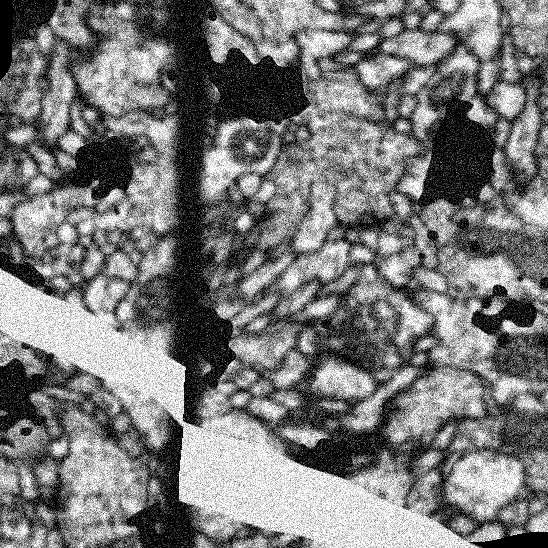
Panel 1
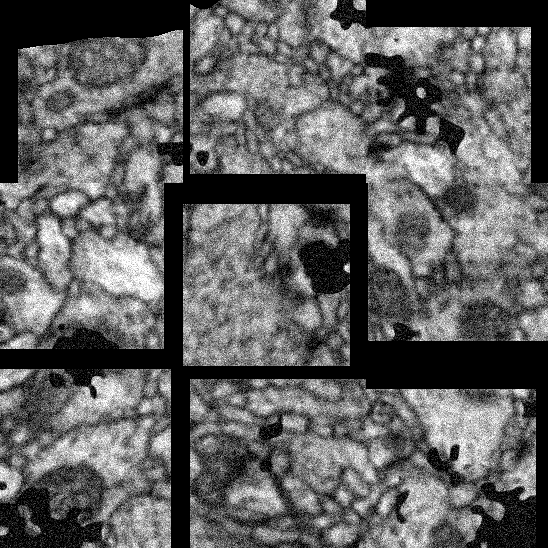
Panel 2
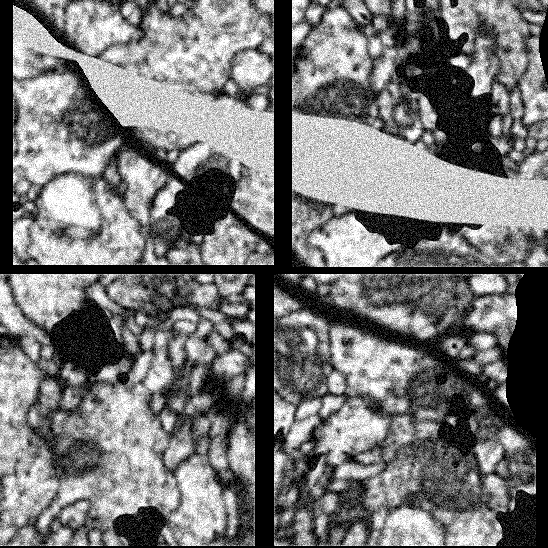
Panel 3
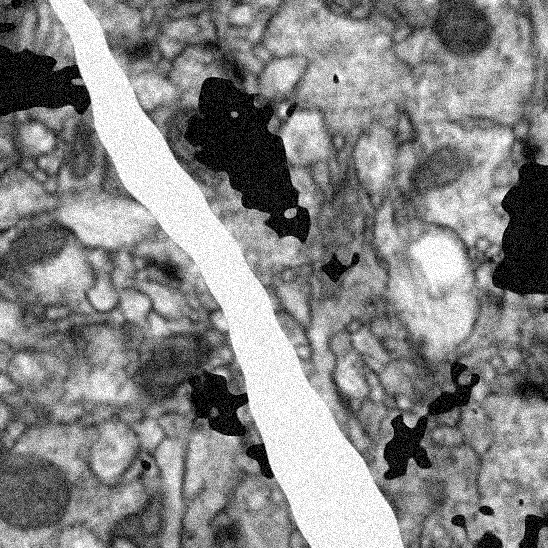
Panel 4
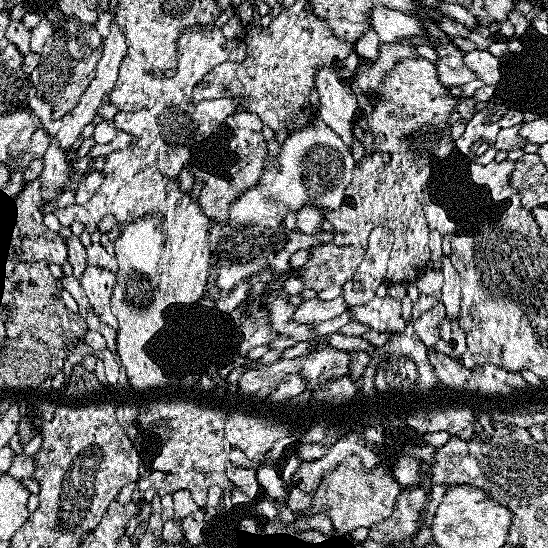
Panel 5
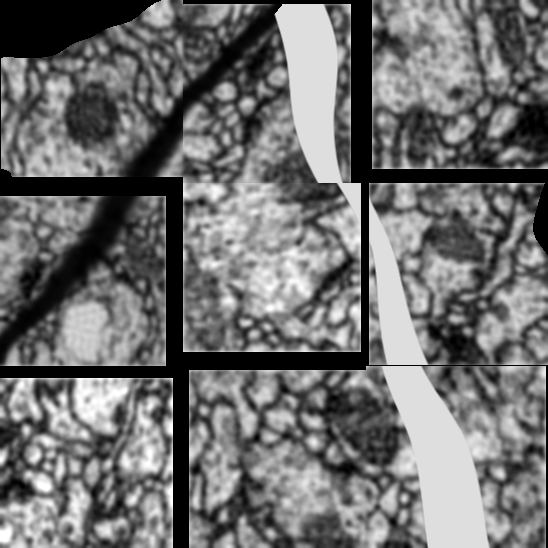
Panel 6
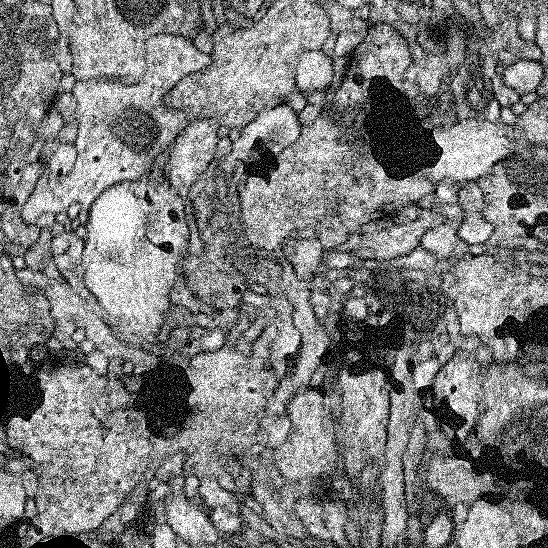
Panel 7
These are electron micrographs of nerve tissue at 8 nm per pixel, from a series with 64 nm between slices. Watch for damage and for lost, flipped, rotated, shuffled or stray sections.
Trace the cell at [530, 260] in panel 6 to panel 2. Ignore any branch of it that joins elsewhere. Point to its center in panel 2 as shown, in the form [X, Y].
[14, 373]

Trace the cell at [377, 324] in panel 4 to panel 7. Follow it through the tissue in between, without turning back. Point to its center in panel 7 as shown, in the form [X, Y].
[177, 317]

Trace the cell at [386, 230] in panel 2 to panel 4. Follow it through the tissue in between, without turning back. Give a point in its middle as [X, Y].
[375, 156]

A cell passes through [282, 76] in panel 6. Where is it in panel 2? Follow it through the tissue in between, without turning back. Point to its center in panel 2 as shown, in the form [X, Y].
[178, 175]

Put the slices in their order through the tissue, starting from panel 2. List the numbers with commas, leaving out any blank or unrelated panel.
2, 1, 5, 3, 7, 4, 6

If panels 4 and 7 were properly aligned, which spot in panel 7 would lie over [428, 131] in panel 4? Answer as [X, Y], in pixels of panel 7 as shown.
[153, 94]

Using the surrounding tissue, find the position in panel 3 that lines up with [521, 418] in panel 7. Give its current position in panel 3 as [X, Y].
[416, 443]

